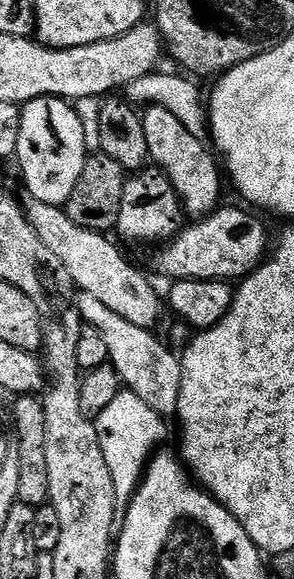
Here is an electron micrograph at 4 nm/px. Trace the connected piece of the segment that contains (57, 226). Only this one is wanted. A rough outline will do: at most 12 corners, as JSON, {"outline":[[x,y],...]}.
{"outline":[[28,198],[27,220],[80,292],[158,328],[164,300],[104,232]]}

